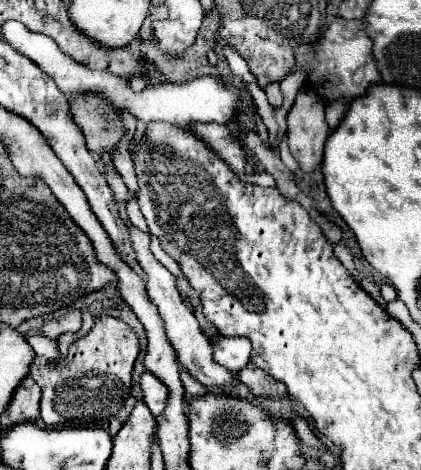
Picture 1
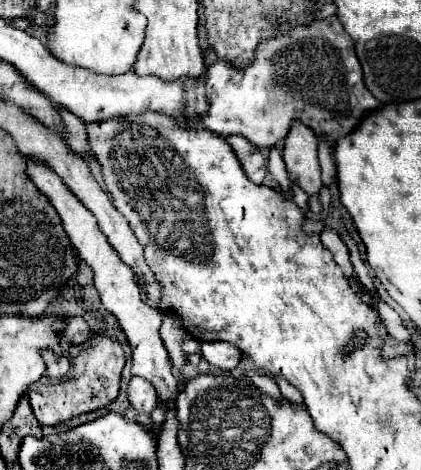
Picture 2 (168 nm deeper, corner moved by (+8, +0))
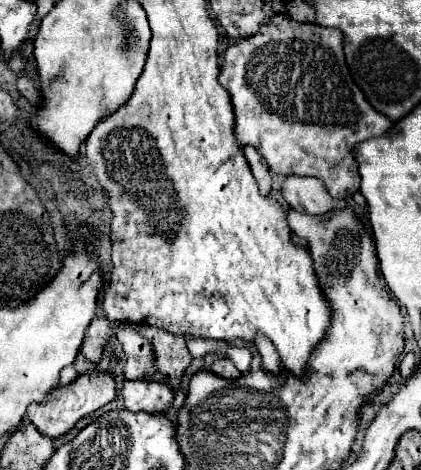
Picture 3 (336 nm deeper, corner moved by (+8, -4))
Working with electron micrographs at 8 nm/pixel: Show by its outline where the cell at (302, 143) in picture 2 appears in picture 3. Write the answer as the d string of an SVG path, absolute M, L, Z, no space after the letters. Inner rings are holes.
M288 175L282 185L282 195L290 207L308 215L322 215L334 207L334 199L328 195L322 179Z

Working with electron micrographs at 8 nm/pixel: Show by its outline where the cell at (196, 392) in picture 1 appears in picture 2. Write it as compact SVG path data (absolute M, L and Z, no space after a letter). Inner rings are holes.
M164 315L162 327L160 327L160 335L162 335L164 347L166 347L168 355L170 355L172 365L178 367L178 369L182 369L184 363L186 363L186 357L182 353L180 343L186 337L186 331L182 327L178 327L178 325L182 325L182 323L180 323L180 319L176 315Z

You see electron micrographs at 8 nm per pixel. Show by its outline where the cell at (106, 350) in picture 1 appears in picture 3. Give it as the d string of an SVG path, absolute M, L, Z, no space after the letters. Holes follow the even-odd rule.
M88 371L84 375L78 375L74 383L58 389L48 401L44 403L32 403L28 407L28 419L38 427L38 431L46 437L62 437L68 433L84 415L94 413L96 409L104 407L116 397L116 381L110 371Z

